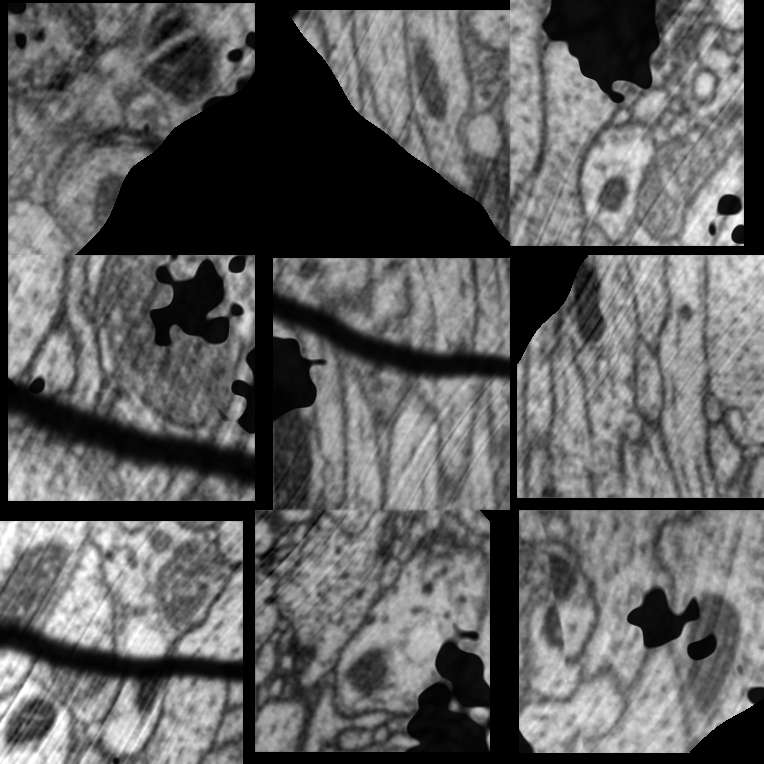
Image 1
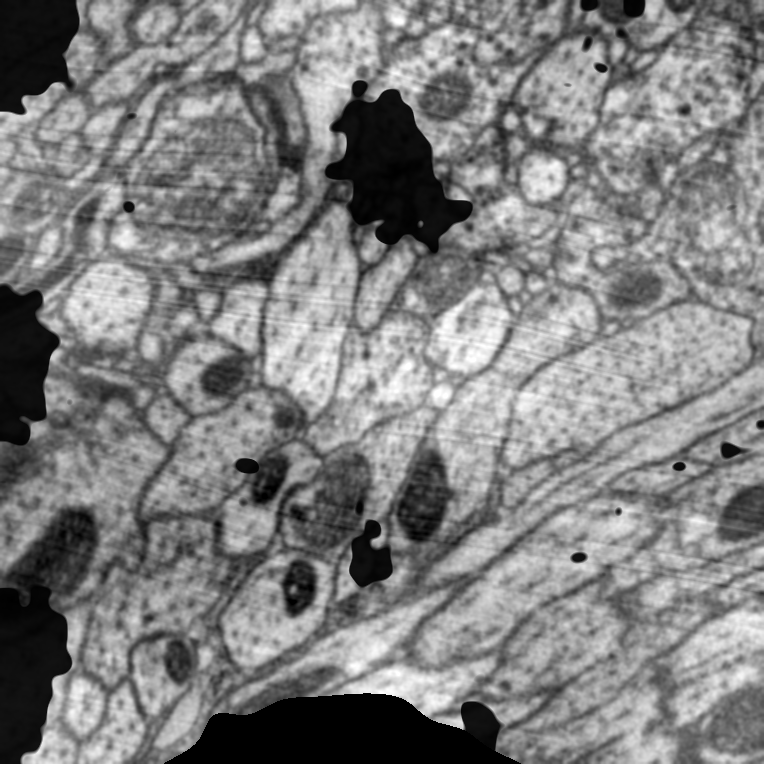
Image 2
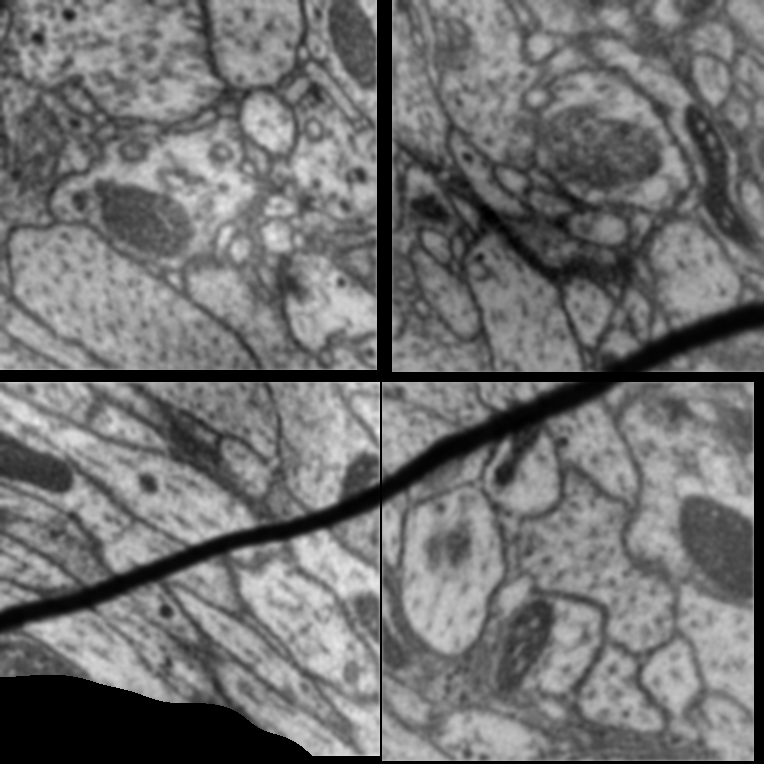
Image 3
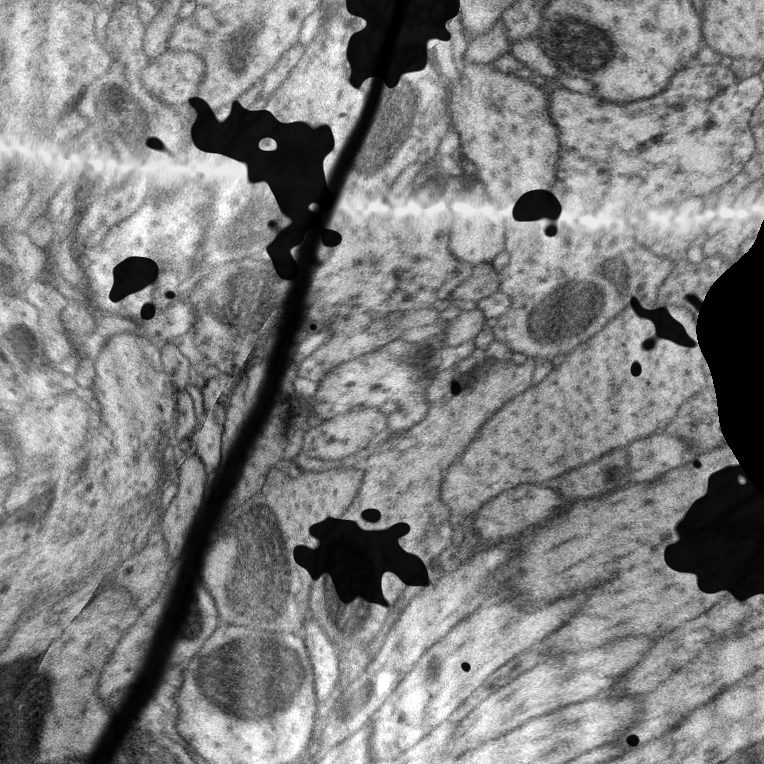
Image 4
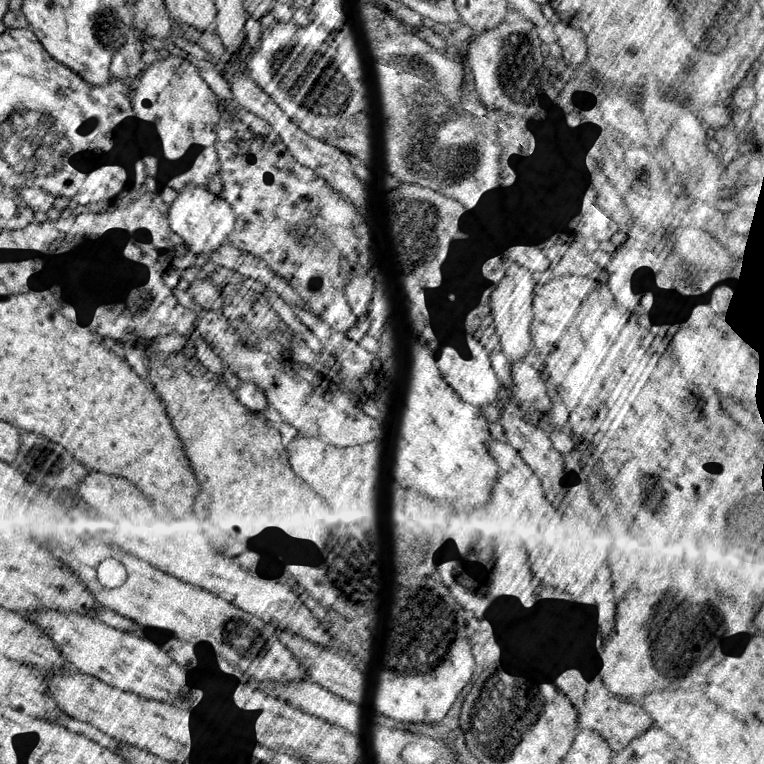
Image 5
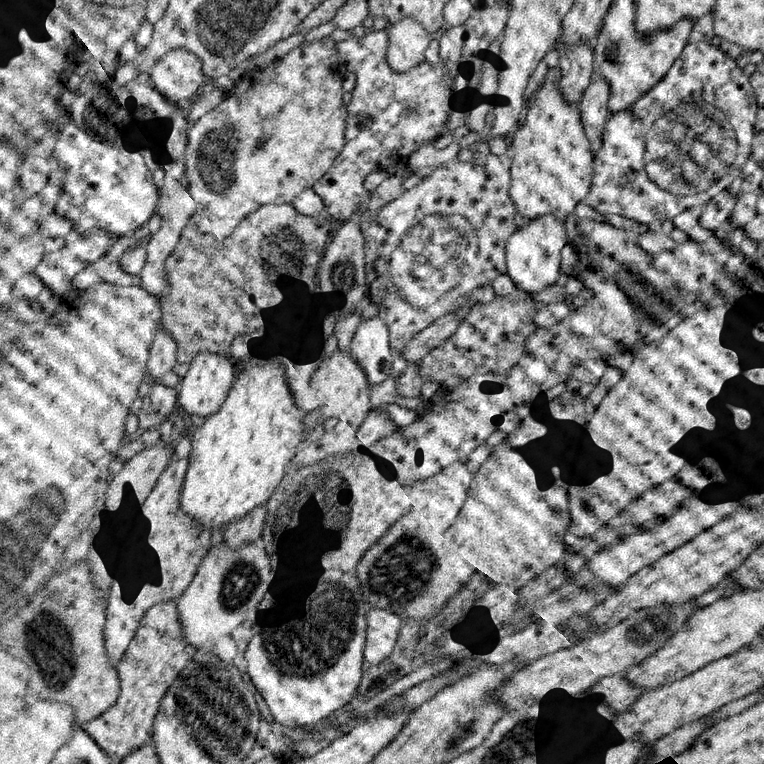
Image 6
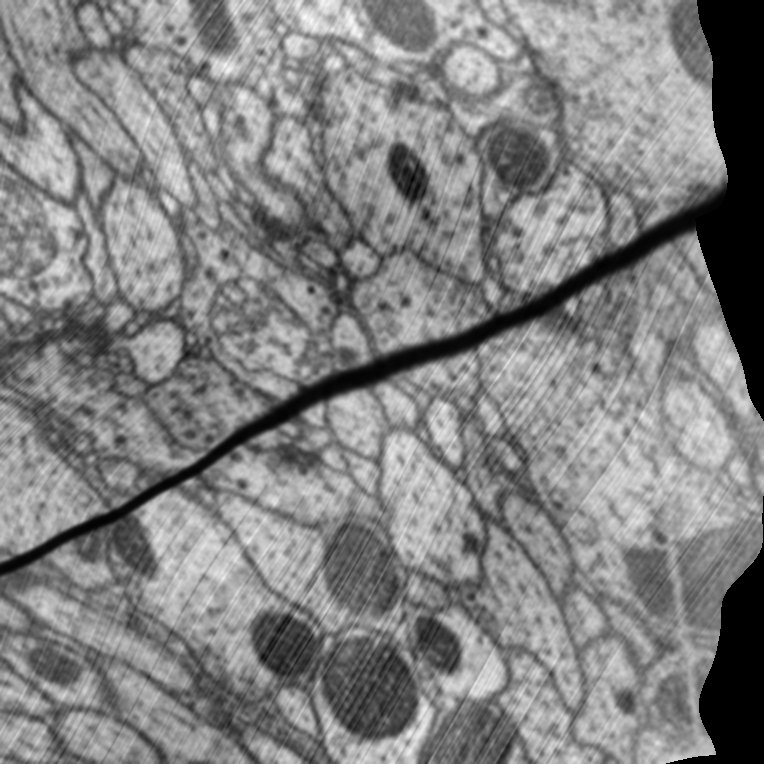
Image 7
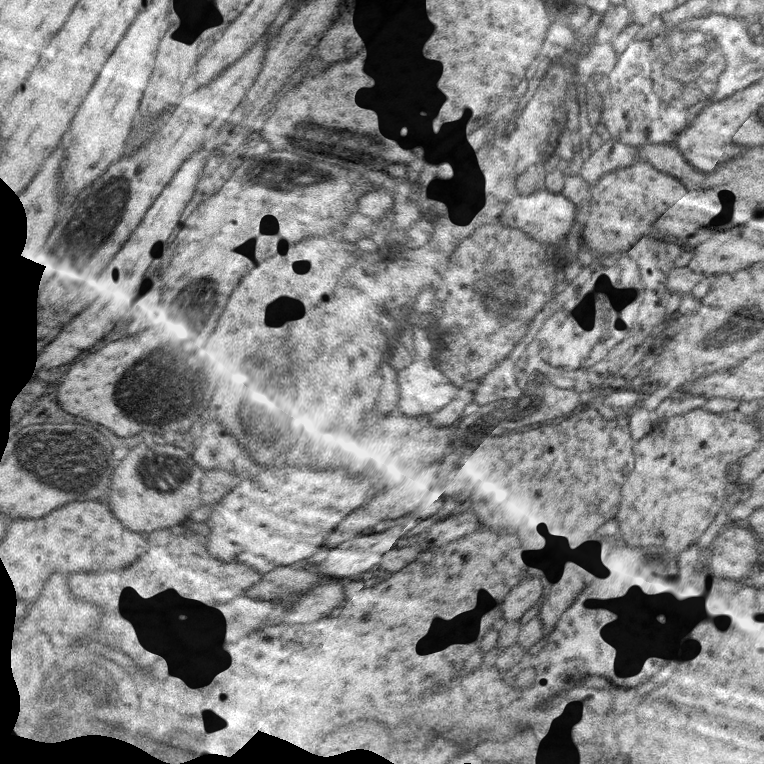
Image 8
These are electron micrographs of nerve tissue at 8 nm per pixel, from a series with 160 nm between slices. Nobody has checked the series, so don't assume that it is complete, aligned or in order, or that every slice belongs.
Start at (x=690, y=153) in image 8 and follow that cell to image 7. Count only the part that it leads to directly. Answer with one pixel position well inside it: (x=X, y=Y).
(x=48, y=161)

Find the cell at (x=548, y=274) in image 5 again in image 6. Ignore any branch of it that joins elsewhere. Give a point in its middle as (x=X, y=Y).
(x=108, y=270)

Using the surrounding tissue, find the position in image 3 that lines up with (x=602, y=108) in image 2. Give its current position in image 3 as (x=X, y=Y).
(x=194, y=29)

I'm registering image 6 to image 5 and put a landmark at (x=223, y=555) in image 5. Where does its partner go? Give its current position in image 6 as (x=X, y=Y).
(x=560, y=567)

